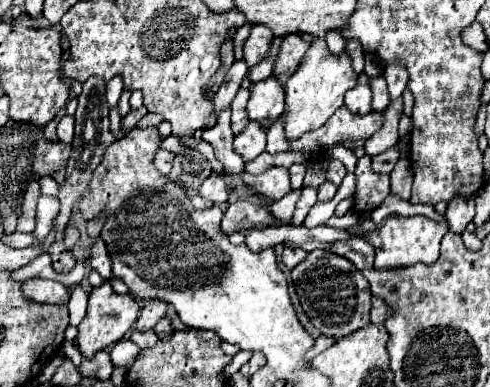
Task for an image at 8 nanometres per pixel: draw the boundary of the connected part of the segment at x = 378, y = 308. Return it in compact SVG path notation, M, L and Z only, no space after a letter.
M373 297L370 310L371 323L384 323L388 317L392 317L392 307L388 307L386 301Z

